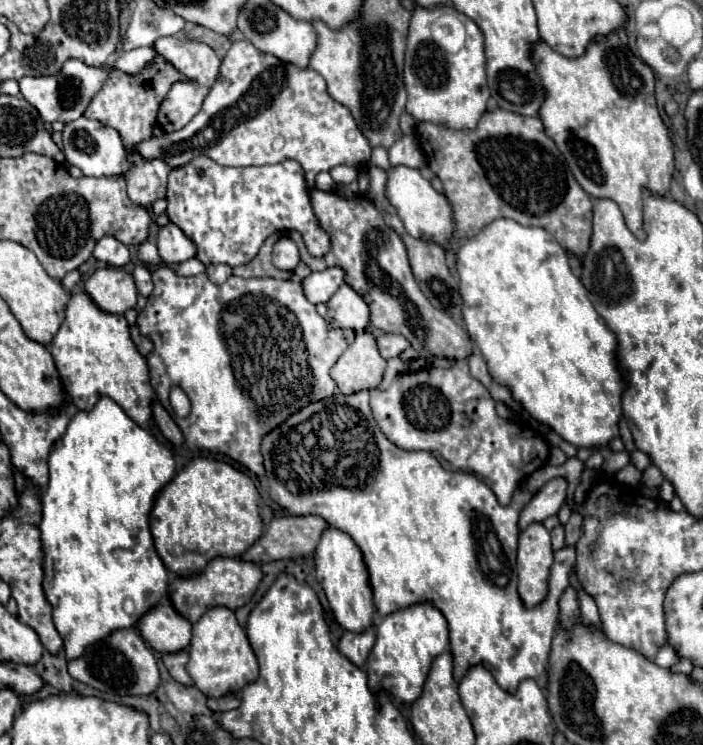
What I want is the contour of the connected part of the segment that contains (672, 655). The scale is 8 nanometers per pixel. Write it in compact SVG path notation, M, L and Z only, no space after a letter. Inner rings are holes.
M663 645L655 655L655 663L659 663L659 667L673 667L677 661L679 657L671 645Z

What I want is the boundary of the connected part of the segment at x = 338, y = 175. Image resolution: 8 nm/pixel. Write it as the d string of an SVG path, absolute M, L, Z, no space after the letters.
M337 165L337 167L333 167L329 173L331 173L331 177L333 177L337 183L351 183L351 181L355 181L357 175L359 175L359 171L357 171L355 167L349 167L349 165Z

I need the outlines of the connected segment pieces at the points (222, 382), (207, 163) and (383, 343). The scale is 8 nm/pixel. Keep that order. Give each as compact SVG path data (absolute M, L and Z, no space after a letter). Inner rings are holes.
M159 265L153 269L155 289L149 295L147 307L137 317L137 327L143 337L153 341L153 351L145 357L151 387L161 405L171 413L169 391L181 387L191 399L191 413L183 419L175 417L189 449L207 449L223 453L245 465L255 475L265 475L259 445L265 433L281 425L301 407L327 399L337 385L329 371L339 355L353 343L351 329L331 329L315 311L315 305L303 295L301 283L279 279L243 279L231 275L225 283L211 283L207 273L181 277L171 267Z
M199 155L191 159L191 163L169 173L167 203L167 215L171 223L175 223L187 237L193 239L193 243L197 245L197 259L205 265L225 263L237 267L249 263L259 253L265 239L275 231L299 231L313 257L323 257L331 247L327 233L319 227L311 209L303 167L299 167L297 161L283 161L261 167L223 167L217 165L213 159ZM199 167L203 169L203 175L197 175Z
M383 333L377 337L377 345L379 345L379 351L385 359L391 359L391 357L399 357L407 347L409 347L409 341L403 339L403 335L395 335L395 333Z

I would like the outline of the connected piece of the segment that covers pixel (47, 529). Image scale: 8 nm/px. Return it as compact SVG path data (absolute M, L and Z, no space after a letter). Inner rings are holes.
M101 397L93 409L89 411L77 411L75 417L69 421L65 433L61 439L57 439L49 451L49 483L47 489L43 493L43 519L41 519L41 541L45 547L45 581L43 581L43 589L45 595L49 599L49 603L53 605L53 621L57 631L63 637L65 643L65 653L67 659L77 659L79 655L83 655L83 651L107 637L109 633L117 631L117 629L125 629L125 627L135 627L137 619L147 613L151 607L155 607L159 603L159 597L167 593L169 589L169 571L165 567L165 563L161 561L161 557L155 551L153 545L153 537L149 531L149 511L153 507L153 501L157 497L157 493L175 477L175 459L173 453L167 445L163 445L149 429L139 427L113 399L109 397Z

